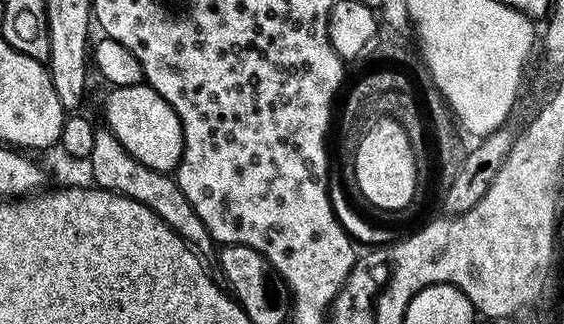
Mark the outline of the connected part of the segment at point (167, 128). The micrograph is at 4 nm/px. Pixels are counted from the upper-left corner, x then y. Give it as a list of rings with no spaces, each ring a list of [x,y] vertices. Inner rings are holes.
[[[146,82],[124,88],[111,88],[108,93],[103,100],[103,116],[107,119],[104,120],[105,126],[117,138],[117,142],[121,142],[121,146],[125,146],[125,150],[129,150],[129,154],[145,166],[158,172],[174,173],[183,157],[183,131],[173,106],[169,106],[169,102],[165,102],[165,98],[161,98],[161,94],[157,94],[157,90],[153,90]]]

